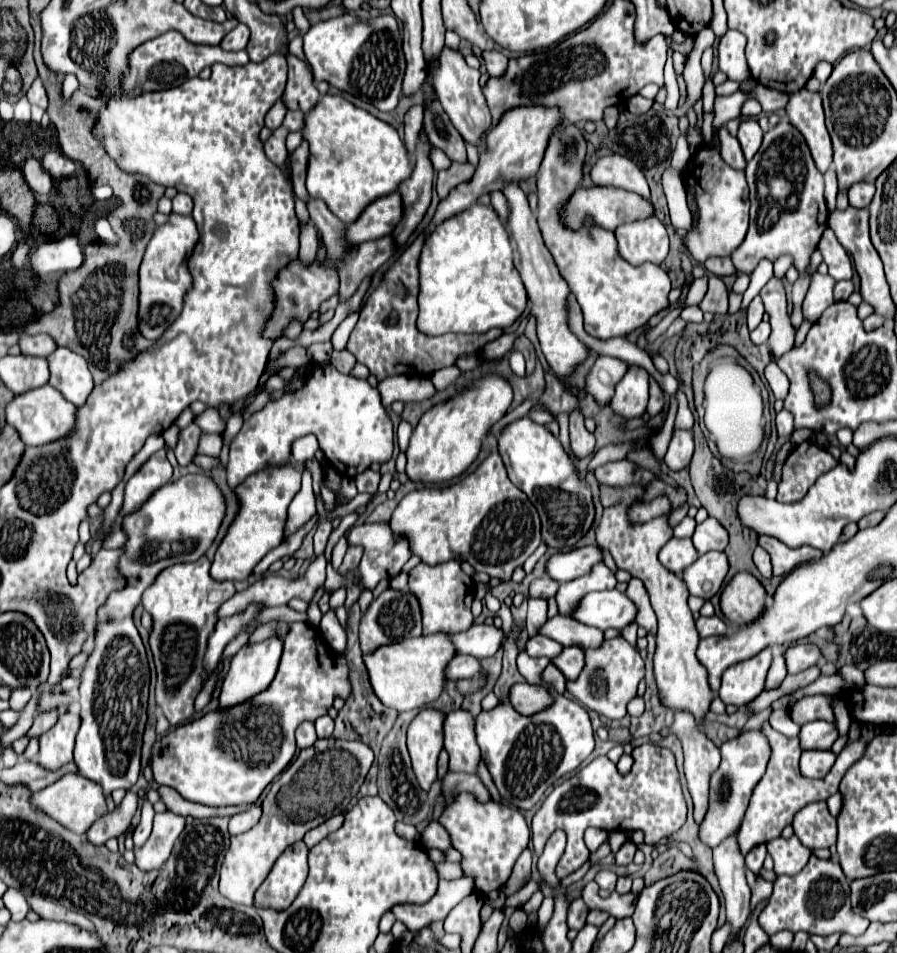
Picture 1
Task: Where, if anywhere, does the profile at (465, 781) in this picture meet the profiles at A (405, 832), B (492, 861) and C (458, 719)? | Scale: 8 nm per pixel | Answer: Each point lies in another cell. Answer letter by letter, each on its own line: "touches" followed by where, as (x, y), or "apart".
A: apart
B: touches (470, 792)
C: touches (462, 771)

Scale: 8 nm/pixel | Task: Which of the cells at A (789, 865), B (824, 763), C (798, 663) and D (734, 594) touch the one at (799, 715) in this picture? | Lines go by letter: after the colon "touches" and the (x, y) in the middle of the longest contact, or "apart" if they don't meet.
A: apart
B: apart
C: apart
D: apart

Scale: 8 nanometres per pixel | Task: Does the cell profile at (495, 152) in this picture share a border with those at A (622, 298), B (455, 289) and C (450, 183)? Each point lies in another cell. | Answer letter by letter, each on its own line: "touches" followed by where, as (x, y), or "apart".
A: touches (547, 145)
B: touches (452, 215)
C: touches (460, 184)

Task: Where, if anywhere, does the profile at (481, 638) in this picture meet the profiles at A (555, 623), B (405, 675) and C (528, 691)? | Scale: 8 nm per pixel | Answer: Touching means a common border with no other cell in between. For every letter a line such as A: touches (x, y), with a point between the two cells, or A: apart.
A: apart
B: touches (452, 644)
C: apart

